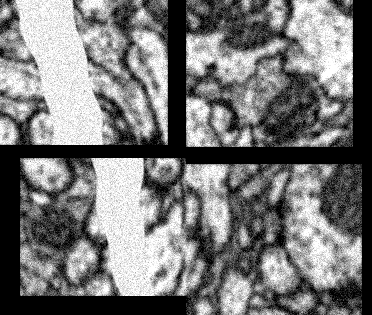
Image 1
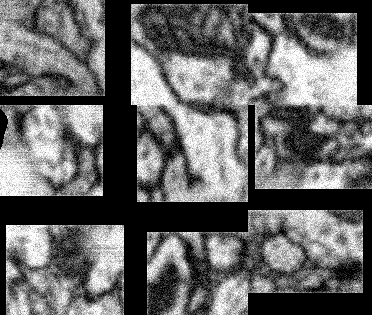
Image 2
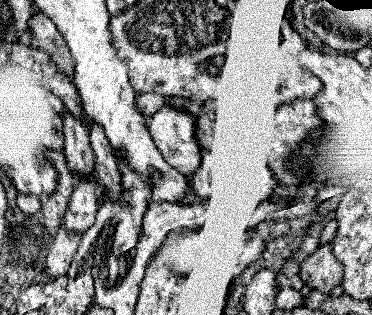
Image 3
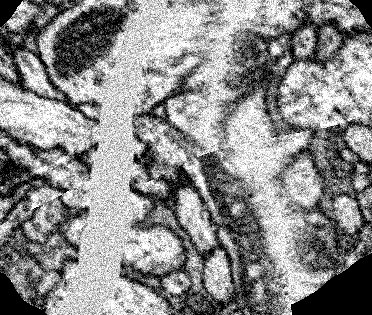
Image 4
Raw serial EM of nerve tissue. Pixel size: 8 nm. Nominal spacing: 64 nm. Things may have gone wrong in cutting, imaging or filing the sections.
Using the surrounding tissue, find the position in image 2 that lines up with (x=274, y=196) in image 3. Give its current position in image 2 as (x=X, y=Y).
(x=274, y=169)

